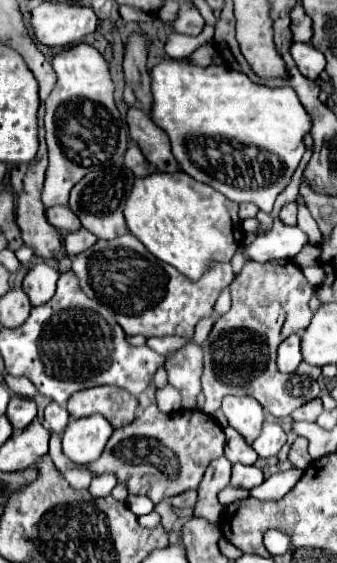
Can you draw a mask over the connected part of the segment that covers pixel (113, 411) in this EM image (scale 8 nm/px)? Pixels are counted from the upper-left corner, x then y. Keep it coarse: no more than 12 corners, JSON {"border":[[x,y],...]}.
{"border":[[108,385],[78,391],[74,419],[100,413],[114,429],[136,417],[138,401]]}

